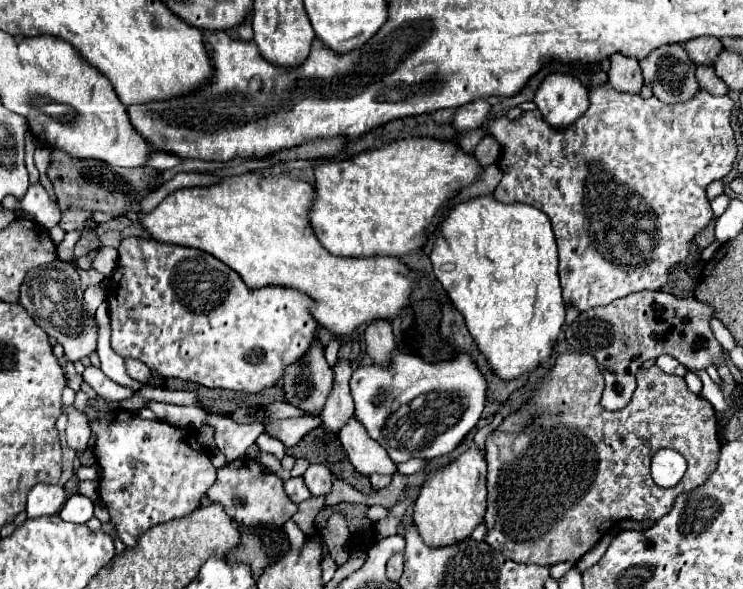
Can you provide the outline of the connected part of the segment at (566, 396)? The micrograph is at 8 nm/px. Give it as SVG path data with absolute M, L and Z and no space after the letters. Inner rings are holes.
M564 353L556 359L554 369L542 379L540 387L536 389L536 393L532 395L532 399L518 411L508 415L486 439L486 461L488 461L488 511L484 517L484 523L488 527L488 535L486 541L490 547L498 549L500 553L504 553L506 559L516 561L516 563L536 563L536 565L554 565L554 563L562 563L562 561L572 561L576 563L586 551L590 551L598 539L608 533L612 529L614 523L622 521L622 519L634 519L634 521L644 521L644 519L652 519L658 521L662 519L668 509L674 507L674 501L678 499L678 495L688 493L700 485L704 485L708 481L708 477L716 471L716 463L720 457L720 439L718 439L718 419L716 419L716 411L712 407L710 401L706 401L704 397L688 391L684 377L676 377L676 375L666 375L664 371L656 369L654 365L650 369L638 369L638 387L632 395L632 401L622 409L622 411L606 411L600 405L600 397L604 391L604 379L600 375L600 369L596 365L596 359L586 355L586 353ZM538 415L530 425L524 427L524 419ZM660 449L674 449L678 451L686 461L688 461L688 471L684 473L682 481L676 487L664 489L658 487L654 483L654 479L650 477L650 459L656 451Z

